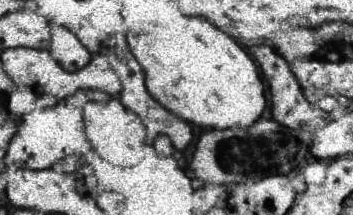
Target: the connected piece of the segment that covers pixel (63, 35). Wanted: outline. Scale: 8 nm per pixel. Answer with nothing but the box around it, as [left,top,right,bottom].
[50,25,92,71]

